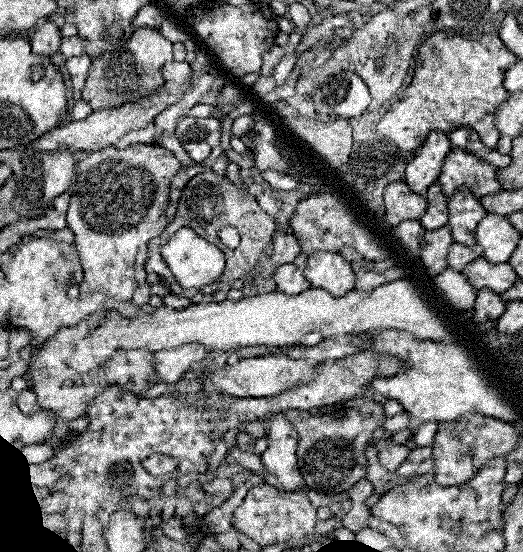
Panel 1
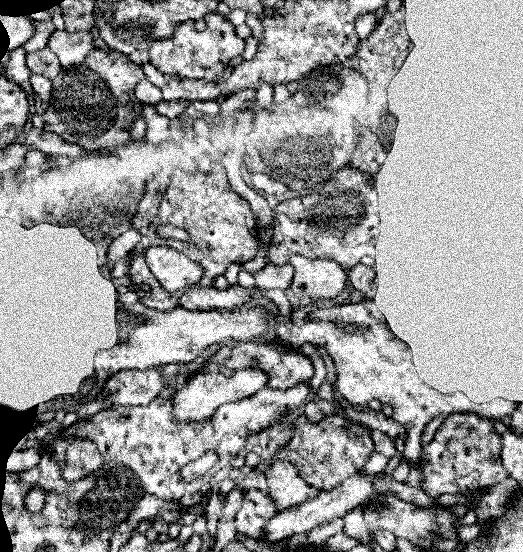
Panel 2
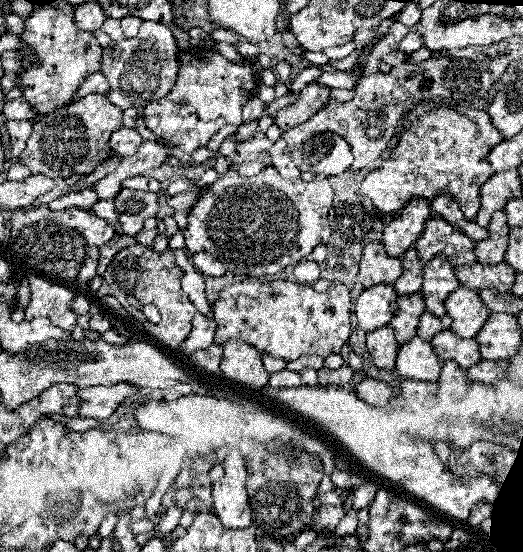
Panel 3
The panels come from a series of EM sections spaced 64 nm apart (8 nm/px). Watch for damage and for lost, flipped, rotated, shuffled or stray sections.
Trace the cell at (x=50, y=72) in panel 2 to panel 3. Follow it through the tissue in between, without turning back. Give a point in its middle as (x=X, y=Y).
(x=17, y=109)

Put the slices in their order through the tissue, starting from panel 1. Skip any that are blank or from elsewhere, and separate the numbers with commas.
1, 3, 2

